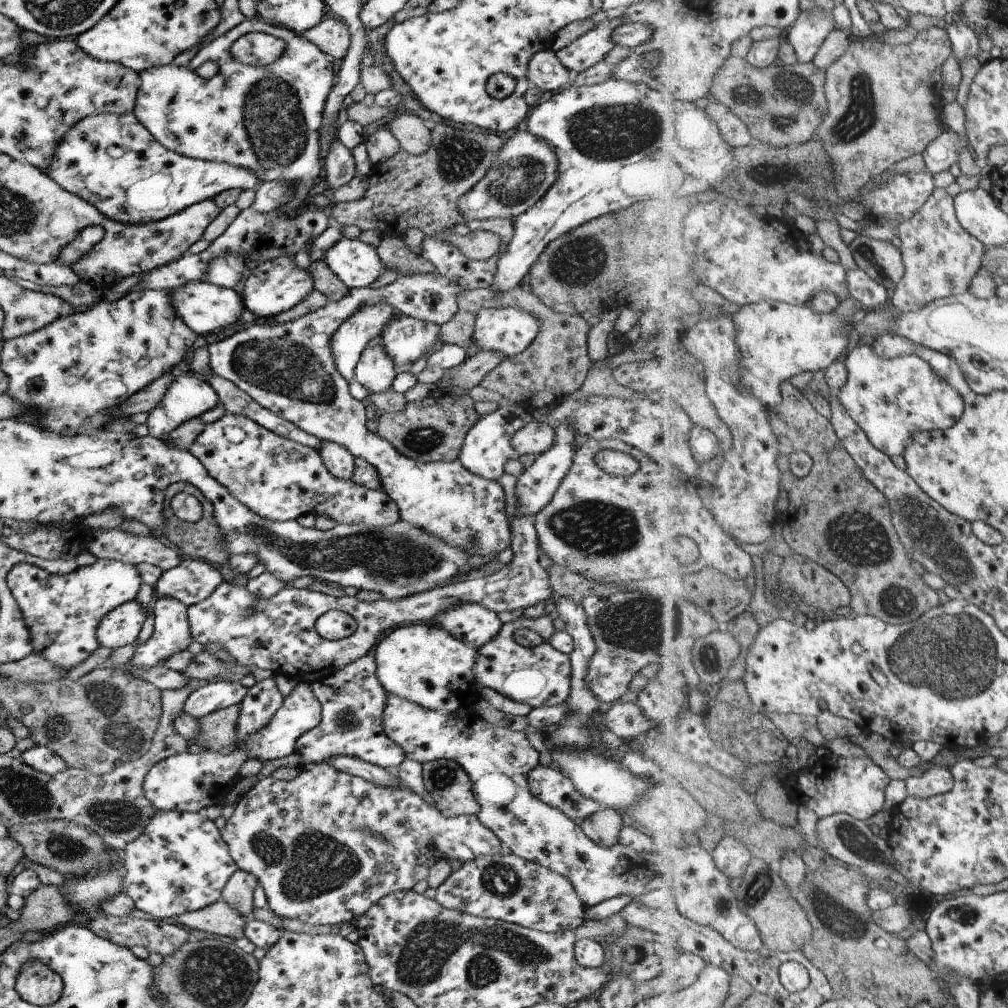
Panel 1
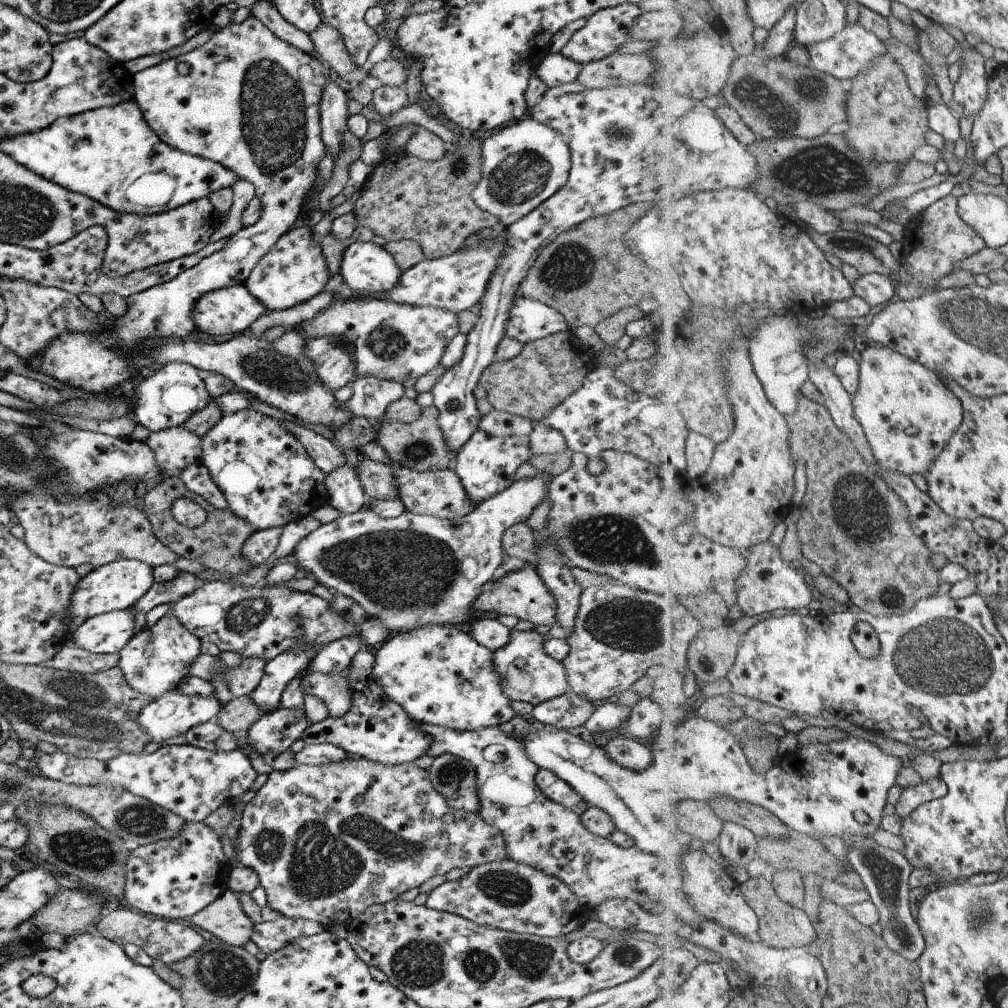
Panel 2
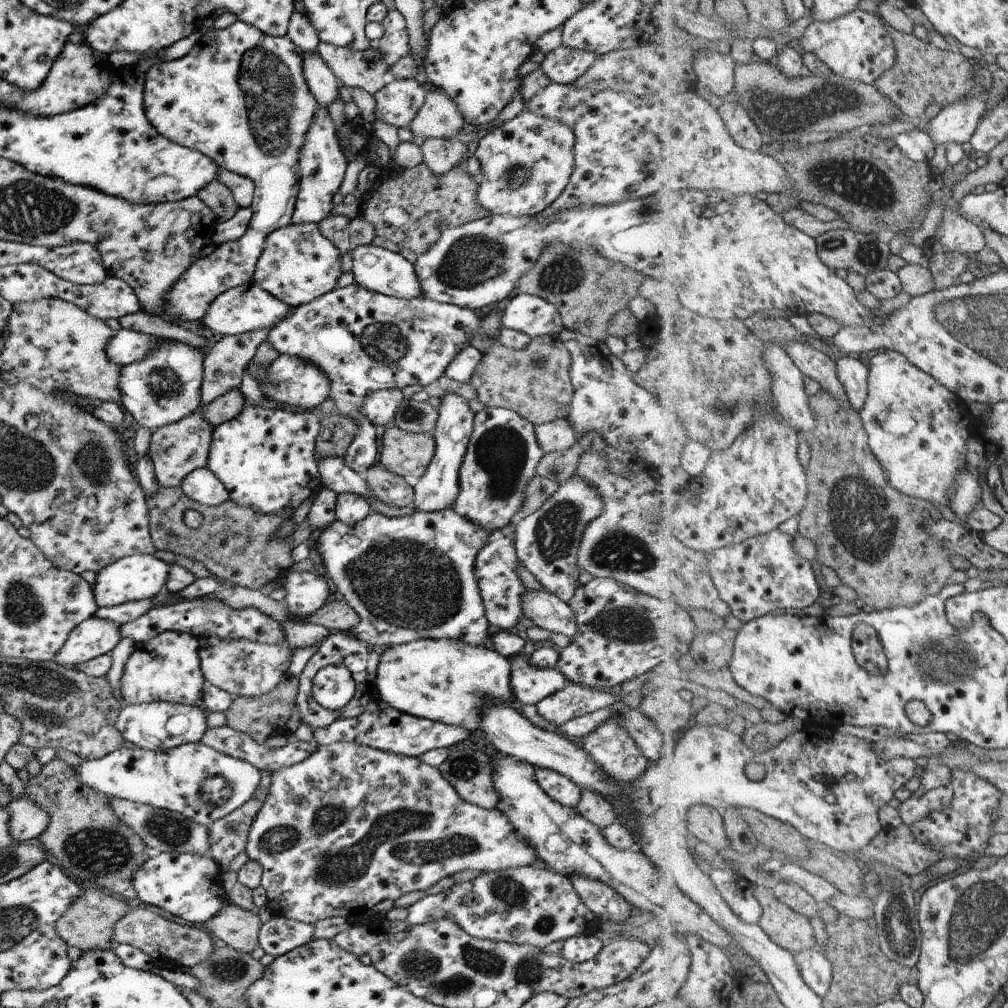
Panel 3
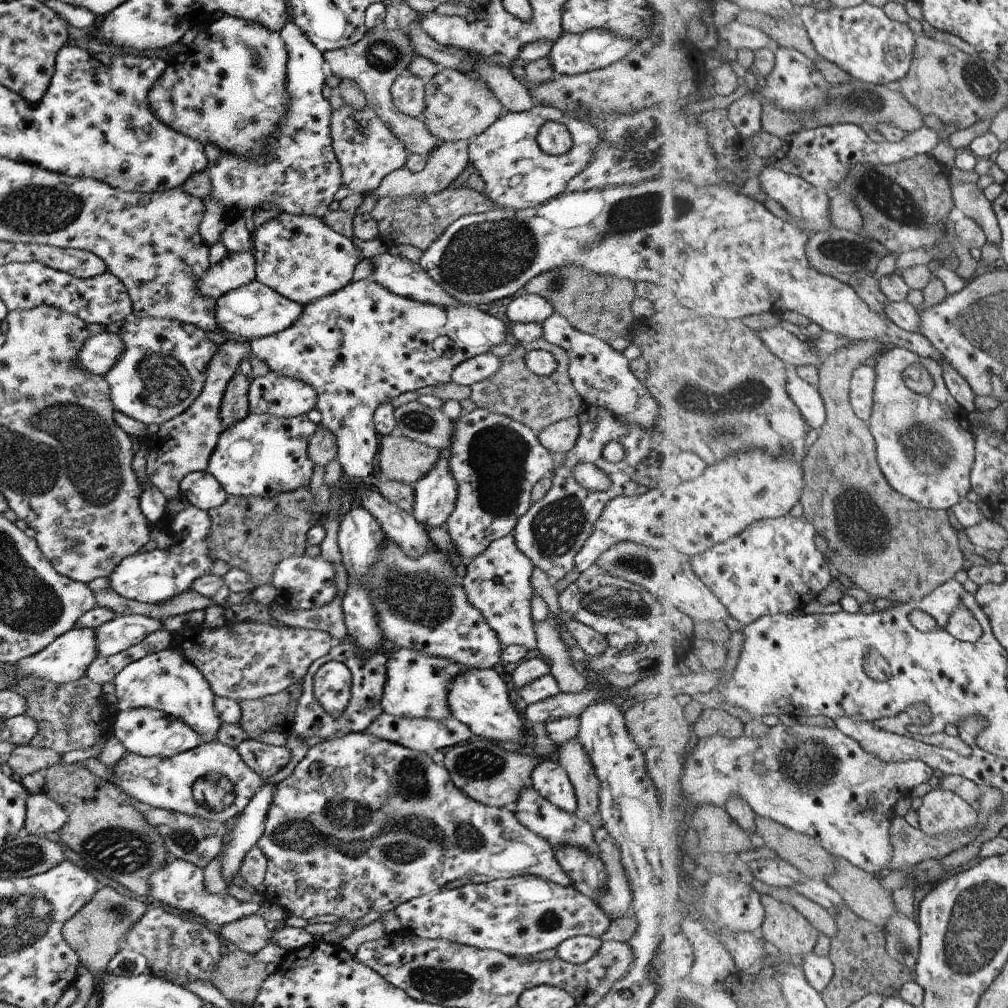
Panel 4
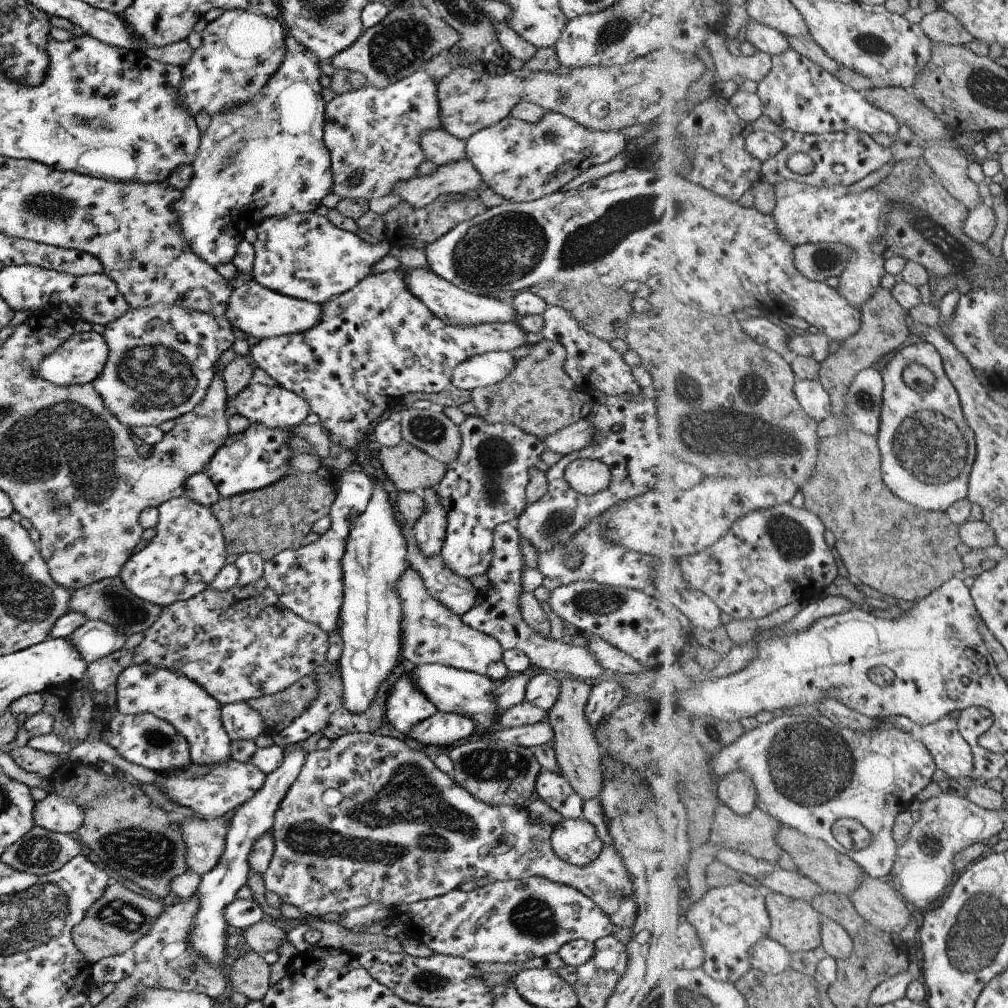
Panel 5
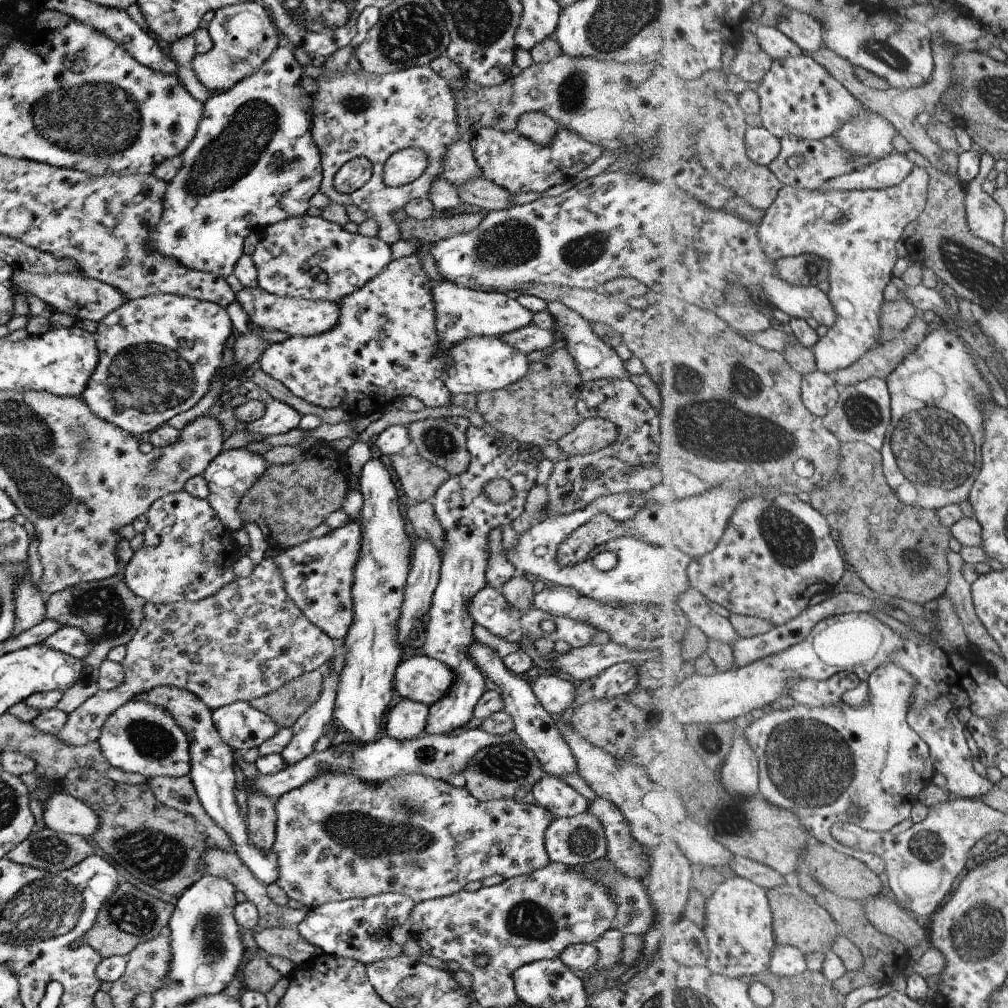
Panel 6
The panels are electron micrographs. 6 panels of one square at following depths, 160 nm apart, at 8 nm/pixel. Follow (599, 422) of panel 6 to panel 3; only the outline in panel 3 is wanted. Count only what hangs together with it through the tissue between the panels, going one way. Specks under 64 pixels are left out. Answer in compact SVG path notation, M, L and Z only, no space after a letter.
M564 418L535 425L534 435L544 454L555 451L563 452L577 442L574 430Z

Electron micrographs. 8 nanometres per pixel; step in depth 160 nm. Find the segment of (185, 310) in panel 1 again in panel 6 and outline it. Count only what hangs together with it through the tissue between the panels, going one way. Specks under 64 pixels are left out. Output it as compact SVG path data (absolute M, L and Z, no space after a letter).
M241 287L235 295L236 303L247 315L251 327L261 330L279 330L289 337L303 335L313 336L328 331L337 322L339 307L337 303L328 300L302 299L295 297L280 297L269 294L261 288Z

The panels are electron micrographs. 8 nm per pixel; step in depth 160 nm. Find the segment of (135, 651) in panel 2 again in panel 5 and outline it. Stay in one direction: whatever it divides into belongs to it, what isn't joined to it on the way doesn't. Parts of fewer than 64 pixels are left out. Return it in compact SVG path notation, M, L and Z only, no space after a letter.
M132 664L122 670L116 678L113 686L115 688L115 710L123 715L135 715L142 713L153 714L156 718L171 724L171 727L187 742L191 764L197 764L201 768L209 768L213 763L220 763L230 758L230 738L227 736L220 719L221 705L199 684L191 682L185 676L163 670L163 668L151 668L151 664Z

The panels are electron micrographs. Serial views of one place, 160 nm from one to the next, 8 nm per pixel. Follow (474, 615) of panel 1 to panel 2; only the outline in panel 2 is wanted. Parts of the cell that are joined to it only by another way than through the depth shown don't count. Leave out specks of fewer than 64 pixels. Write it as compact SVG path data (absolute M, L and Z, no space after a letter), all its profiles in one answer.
M479 617L465 626L467 634L482 647L493 652L509 640L510 630L497 621L497 618Z

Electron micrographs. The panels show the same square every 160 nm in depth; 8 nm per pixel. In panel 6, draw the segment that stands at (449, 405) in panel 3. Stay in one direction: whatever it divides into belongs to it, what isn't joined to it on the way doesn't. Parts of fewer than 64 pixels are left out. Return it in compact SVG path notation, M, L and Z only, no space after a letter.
M416 538L413 551L409 554L408 575L406 576L404 597L396 628L396 639L401 646L403 646L403 639L409 636L409 632L411 632L411 629L413 628L413 622L426 613L430 607L432 594L438 583L439 567L440 554L433 546L433 543L427 539Z

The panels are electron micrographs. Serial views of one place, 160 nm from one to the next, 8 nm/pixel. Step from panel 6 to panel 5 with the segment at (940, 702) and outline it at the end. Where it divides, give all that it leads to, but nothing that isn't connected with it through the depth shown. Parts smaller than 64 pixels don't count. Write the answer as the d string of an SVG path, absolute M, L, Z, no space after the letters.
M892 717L892 724L922 742L934 756L936 766L953 781L961 776L972 779L974 752L958 729L958 719L943 717L936 723L921 726L909 717Z

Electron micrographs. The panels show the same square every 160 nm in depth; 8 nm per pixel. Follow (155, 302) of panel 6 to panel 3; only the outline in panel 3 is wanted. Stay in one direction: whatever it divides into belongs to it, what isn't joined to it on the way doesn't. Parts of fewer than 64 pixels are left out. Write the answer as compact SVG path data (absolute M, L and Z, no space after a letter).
M163 339L163 344L158 345L139 362L121 366L120 377L117 383L121 406L131 414L133 420L141 427L155 430L170 422L177 422L190 415L200 406L200 384L202 379L202 356L197 348L177 341Z

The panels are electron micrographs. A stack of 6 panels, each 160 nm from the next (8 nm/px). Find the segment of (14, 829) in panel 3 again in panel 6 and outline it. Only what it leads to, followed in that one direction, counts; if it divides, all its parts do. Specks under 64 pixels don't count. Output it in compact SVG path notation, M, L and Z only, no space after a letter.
M53 792L41 807L44 826L52 831L86 838L96 832L98 816L94 810L65 792Z

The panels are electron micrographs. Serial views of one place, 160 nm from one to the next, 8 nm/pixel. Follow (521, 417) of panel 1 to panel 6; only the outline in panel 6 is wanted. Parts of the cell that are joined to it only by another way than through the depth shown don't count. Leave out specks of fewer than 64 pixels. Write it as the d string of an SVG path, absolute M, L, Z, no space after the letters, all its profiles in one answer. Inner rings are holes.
M485 423L481 428L469 426L465 429L465 446L469 453L470 459L467 468L458 475L448 475L448 479L442 482L433 496L428 501L433 507L433 512L442 528L444 543L440 550L440 567L438 572L438 583L432 594L432 601L427 611L427 628L425 628L425 640L421 646L421 652L426 657L431 657L445 663L448 669L453 671L454 680L449 692L441 697L437 702L428 706L427 720L424 726L424 732L428 735L448 735L451 730L461 728L467 724L472 717L474 704L479 697L486 691L483 675L478 671L467 656L467 647L475 641L471 632L473 622L466 611L469 599L480 589L485 586L485 571L488 567L488 532L493 527L502 527L510 525L515 518L523 516L524 500L527 491L535 485L544 485L547 477L552 471L552 461L544 459L540 450L531 445L520 445L510 436L496 431L492 426ZM494 478L505 479L513 489L513 496L507 502L491 502L484 493L483 487L486 482Z

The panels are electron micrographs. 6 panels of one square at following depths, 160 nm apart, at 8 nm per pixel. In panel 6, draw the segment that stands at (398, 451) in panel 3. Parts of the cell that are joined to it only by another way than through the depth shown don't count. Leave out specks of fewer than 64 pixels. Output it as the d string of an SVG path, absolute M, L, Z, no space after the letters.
M417 453L410 456L394 454L389 459L403 494L413 502L427 501L437 487L448 479L448 472Z

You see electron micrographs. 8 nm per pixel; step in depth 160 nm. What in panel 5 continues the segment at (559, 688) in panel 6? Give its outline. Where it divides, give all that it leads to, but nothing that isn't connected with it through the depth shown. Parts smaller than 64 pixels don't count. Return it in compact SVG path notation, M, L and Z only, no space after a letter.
M538 670L527 681L524 700L542 711L548 711L558 697L558 692L558 682L548 672Z

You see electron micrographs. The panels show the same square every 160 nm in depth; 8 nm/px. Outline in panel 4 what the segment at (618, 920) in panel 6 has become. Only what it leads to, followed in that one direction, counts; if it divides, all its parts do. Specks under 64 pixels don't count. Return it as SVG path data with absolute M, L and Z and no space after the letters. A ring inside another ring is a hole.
M348 733L339 738L331 738L319 742L316 746L309 747L307 754L297 762L291 774L275 785L273 800L265 816L265 828L261 838L255 842L255 846L263 852L266 860L266 872L260 889L264 897L261 902L267 905L274 903L293 915L305 920L325 916L329 914L340 919L358 920L369 911L385 913L393 911L399 904L413 898L430 895L441 891L441 888L453 880L460 878L469 879L471 876L487 876L489 880L507 879L515 876L532 875L559 884L571 885L571 878L563 872L563 868L555 861L554 850L547 840L536 836L535 832L527 831L523 824L515 818L511 807L484 806L475 800L468 798L449 778L449 772L444 770L441 763L431 760L431 754L414 752L409 748L392 744L387 740L379 740L377 736L361 733ZM599 826L595 830L595 842L600 849L603 872L605 872L605 886L601 888L601 894L593 900L597 908L601 909L605 916L615 920L625 916L625 912L631 902L631 892L620 862L619 848L615 840Z

